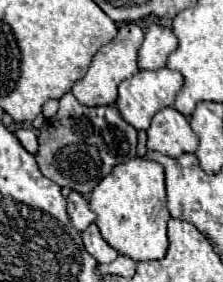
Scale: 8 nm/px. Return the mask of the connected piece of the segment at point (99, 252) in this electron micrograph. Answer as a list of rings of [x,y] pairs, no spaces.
[[[91,224],[85,232],[83,232],[83,244],[85,250],[97,260],[97,262],[113,262],[117,258],[117,250],[113,250],[101,236],[97,224]]]

